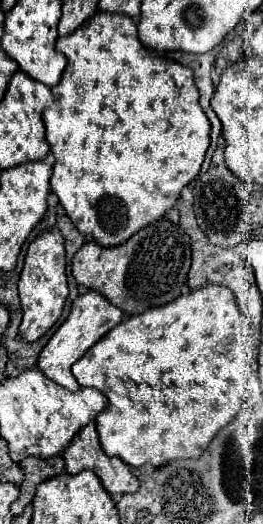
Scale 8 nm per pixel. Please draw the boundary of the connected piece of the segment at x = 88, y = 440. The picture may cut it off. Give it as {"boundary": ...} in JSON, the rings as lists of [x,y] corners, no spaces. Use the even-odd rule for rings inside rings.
{"boundary":[[[89,422],[81,432],[75,434],[75,438],[71,440],[71,444],[67,446],[67,450],[63,452],[65,458],[65,468],[69,474],[77,474],[81,470],[93,470],[99,478],[103,488],[109,494],[131,494],[139,488],[139,480],[135,478],[135,474],[131,472],[131,468],[117,456],[107,456],[99,444],[99,436],[95,430],[95,422]]]}

